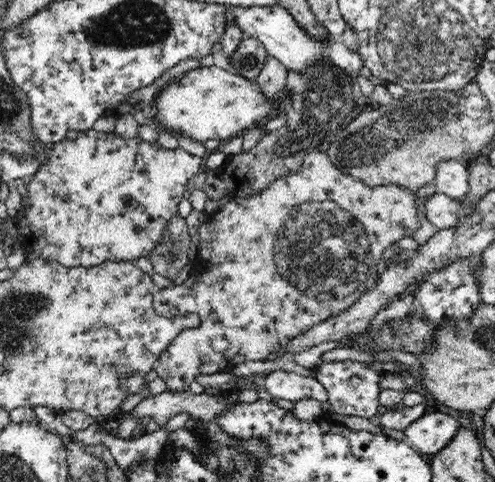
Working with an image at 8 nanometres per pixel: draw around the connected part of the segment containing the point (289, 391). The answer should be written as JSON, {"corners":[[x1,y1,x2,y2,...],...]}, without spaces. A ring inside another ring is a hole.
{"corners":[[271,372,264,380,265,390,273,397,291,400,293,403,303,398,314,398,325,404,327,390,317,378,304,377,294,372]]}

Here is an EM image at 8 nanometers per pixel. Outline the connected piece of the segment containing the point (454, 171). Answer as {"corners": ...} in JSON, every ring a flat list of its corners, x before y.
{"corners":[[440,162,434,181,436,192,444,193,453,200,464,202,470,194,469,170,460,162]]}

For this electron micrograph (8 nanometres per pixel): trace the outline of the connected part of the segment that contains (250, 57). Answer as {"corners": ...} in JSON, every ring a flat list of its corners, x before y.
{"corners":[[245,36,240,41,237,51,231,56,227,71,247,79,257,79,265,67,268,55,270,54,262,42]]}

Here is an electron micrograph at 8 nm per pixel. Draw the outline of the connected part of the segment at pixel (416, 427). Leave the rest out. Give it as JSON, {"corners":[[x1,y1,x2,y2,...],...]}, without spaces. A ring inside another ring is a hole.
{"corners":[[442,411,427,412,404,429,404,441,418,453,436,454,452,440,460,422]]}

